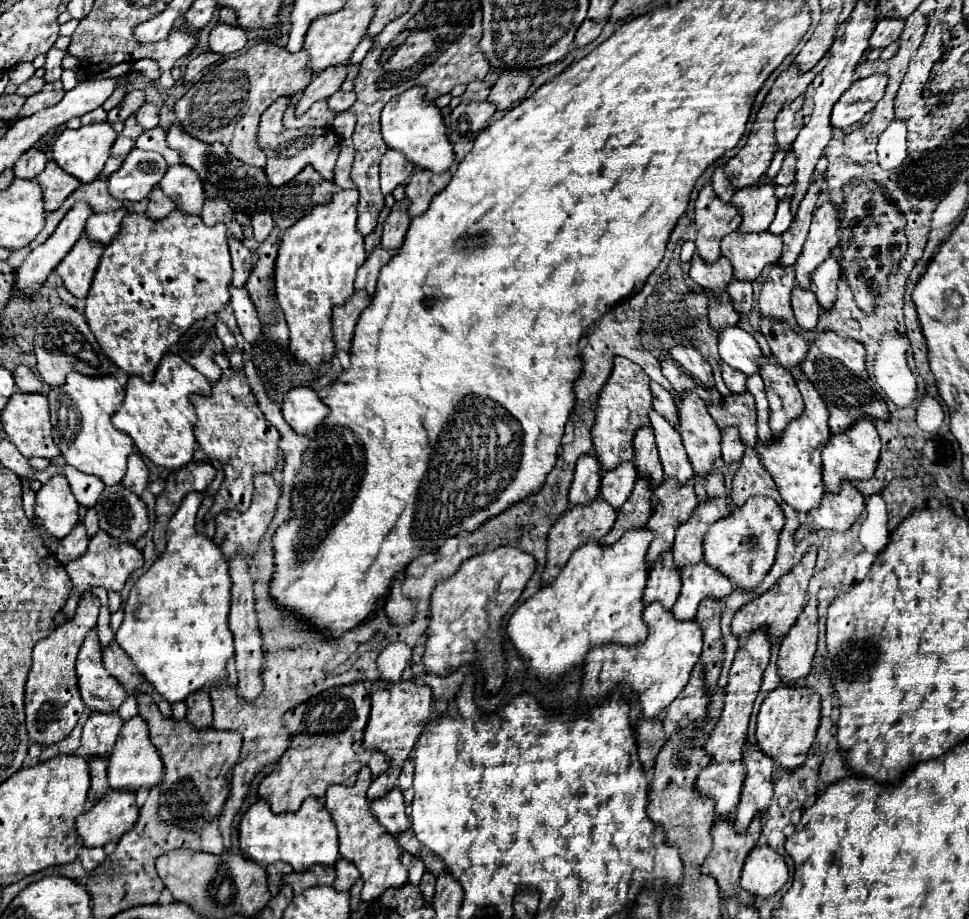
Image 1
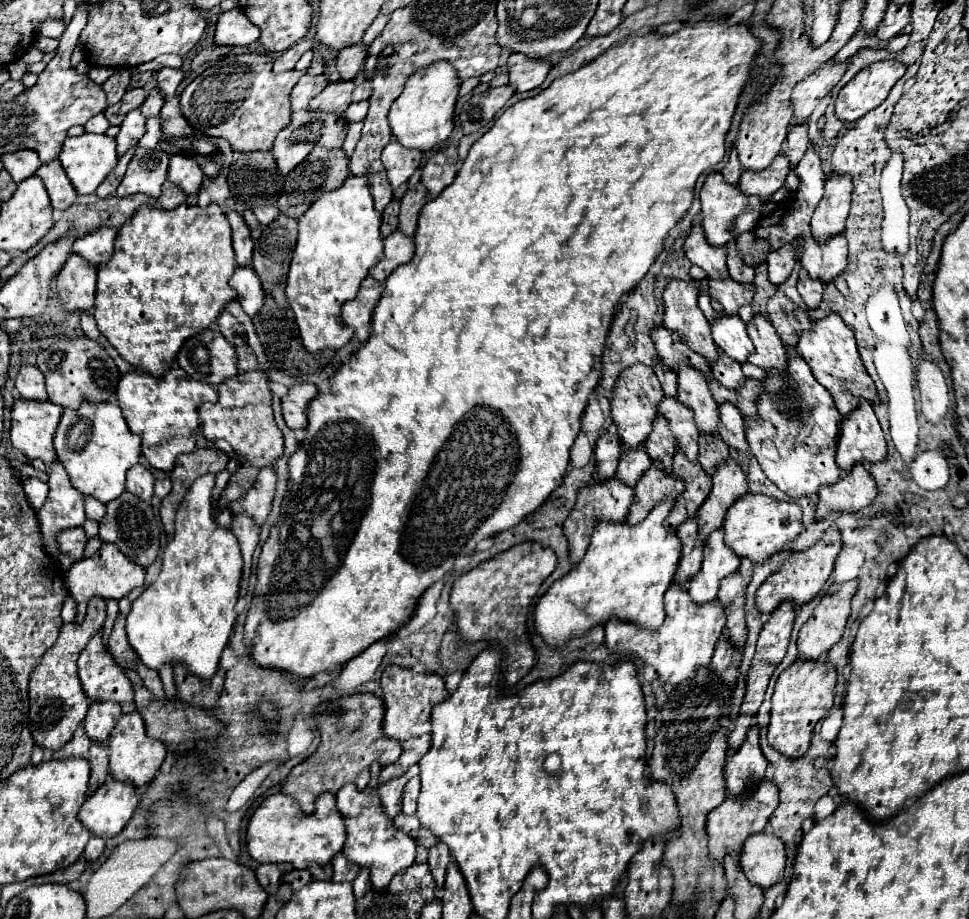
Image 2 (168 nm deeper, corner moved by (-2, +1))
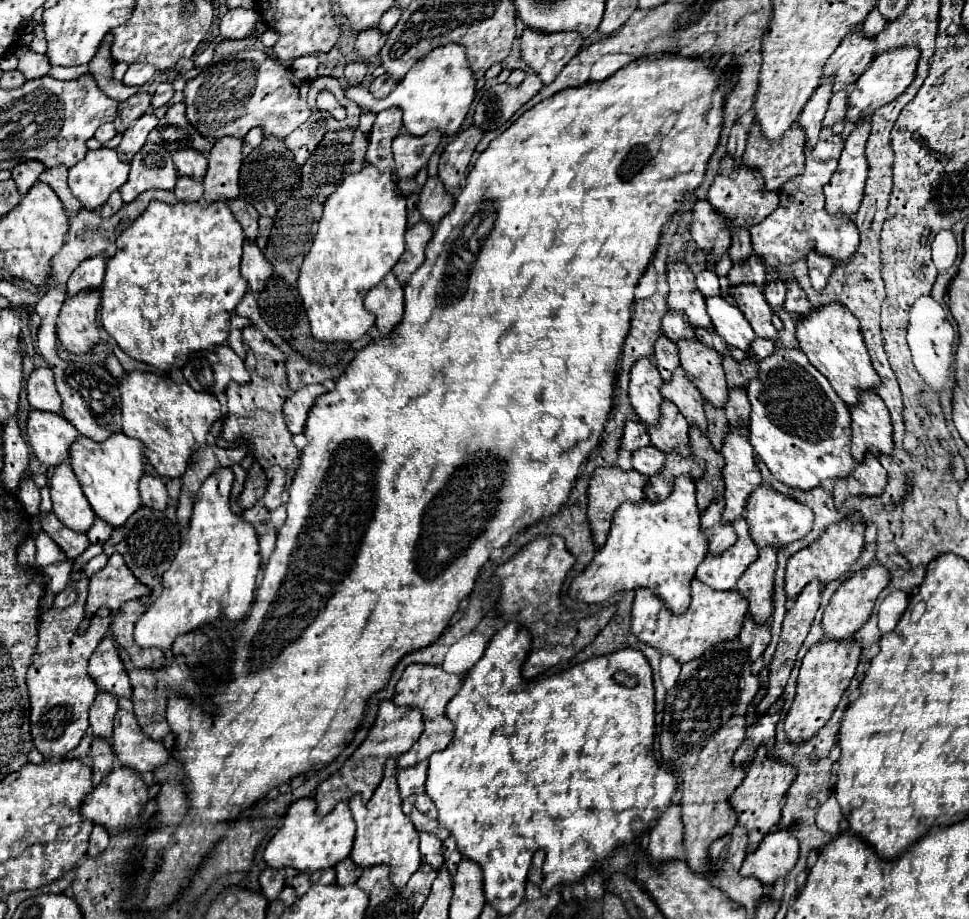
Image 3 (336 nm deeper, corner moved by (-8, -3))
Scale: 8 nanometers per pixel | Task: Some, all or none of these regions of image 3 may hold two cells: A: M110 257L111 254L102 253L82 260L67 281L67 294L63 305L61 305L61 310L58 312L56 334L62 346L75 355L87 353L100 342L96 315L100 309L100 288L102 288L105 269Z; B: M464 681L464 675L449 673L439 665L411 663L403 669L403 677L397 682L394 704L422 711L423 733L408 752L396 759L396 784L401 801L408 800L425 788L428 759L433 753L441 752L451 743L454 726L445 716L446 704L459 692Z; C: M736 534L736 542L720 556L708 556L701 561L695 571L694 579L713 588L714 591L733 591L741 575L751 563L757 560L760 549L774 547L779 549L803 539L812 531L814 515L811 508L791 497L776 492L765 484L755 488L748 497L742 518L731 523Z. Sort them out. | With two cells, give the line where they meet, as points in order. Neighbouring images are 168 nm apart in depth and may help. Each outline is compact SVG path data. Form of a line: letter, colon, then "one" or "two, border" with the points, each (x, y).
A: two, border (99, 289), (97, 287), (90, 287), (67, 294)
B: two, border (427, 761), (419, 761), (413, 766), (397, 770)
C: two, border (742, 516), (745, 520), (750, 539), (759, 549)

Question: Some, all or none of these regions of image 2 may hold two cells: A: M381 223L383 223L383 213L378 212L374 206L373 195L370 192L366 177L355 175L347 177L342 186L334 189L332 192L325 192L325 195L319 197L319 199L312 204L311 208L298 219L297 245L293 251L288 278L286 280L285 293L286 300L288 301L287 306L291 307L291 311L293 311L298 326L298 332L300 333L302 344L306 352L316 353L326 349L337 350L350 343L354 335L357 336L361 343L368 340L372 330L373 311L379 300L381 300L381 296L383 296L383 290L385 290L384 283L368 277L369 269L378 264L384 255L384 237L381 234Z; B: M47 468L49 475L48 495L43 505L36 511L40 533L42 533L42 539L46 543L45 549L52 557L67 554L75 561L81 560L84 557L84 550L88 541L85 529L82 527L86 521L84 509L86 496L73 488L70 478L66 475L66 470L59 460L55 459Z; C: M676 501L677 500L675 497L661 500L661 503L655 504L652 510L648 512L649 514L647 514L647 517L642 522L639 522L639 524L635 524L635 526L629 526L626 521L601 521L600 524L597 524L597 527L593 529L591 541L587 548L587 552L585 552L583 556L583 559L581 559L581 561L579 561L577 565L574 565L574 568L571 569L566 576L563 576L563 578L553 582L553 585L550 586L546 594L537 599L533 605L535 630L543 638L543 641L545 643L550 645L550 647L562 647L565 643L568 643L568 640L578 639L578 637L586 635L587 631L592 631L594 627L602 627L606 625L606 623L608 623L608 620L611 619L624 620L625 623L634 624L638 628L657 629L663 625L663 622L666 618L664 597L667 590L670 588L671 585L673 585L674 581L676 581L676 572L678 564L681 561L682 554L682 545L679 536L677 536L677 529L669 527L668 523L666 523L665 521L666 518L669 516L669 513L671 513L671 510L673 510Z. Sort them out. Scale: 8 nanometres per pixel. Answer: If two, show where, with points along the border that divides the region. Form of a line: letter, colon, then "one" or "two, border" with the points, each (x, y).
A: two, border (367, 277), (360, 283), (354, 298), (347, 301), (340, 311), (342, 320), (354, 334)
B: two, border (81, 527), (66, 527), (56, 534), (56, 544), (60, 553)
C: one

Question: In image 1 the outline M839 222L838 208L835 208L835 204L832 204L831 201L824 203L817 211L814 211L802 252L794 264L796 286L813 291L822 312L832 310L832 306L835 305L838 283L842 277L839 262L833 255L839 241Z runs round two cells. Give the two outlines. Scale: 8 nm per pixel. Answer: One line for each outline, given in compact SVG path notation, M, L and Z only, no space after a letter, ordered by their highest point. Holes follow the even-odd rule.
M831 201L814 211L802 252L794 264L796 286L810 290L811 274L838 246L839 222L838 208Z
M832 255L823 261L811 274L810 290L816 295L816 301L821 306L822 312L832 310L837 299L838 283L842 271L839 268L836 256Z

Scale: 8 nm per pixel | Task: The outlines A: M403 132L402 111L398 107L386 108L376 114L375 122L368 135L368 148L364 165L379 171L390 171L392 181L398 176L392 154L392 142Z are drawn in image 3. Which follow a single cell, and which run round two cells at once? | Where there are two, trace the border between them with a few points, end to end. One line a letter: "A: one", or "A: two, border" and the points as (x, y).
A: one

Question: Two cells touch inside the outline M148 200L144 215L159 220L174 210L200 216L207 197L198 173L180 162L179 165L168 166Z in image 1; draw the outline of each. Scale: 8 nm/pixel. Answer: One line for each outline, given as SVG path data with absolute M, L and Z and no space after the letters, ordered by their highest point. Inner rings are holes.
M182 162L168 166L158 188L175 202L176 210L198 216L202 213L207 200L203 182L197 172Z
M158 187L152 190L148 200L149 205L147 205L147 211L145 211L144 215L151 219L164 219L164 217L176 210L175 202L171 201Z

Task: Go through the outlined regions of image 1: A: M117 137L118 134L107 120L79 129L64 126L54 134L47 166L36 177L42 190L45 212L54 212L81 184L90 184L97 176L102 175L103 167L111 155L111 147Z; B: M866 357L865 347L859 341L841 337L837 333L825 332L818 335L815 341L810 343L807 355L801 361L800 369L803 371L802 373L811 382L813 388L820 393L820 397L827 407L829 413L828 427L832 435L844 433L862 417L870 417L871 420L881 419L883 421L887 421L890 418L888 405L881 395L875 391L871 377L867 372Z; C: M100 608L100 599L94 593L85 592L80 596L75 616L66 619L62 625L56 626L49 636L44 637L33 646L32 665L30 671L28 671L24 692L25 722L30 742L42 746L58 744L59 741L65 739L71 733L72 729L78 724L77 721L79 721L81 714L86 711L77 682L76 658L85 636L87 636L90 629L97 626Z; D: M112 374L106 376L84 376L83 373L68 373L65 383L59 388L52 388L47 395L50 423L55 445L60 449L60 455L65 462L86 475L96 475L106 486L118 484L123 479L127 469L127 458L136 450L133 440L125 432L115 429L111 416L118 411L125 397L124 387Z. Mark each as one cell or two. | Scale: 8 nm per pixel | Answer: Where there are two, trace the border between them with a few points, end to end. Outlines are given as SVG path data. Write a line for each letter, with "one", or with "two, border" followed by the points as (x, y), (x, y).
A: two, border (49, 156), (61, 168), (82, 183)
B: one
C: one
D: one

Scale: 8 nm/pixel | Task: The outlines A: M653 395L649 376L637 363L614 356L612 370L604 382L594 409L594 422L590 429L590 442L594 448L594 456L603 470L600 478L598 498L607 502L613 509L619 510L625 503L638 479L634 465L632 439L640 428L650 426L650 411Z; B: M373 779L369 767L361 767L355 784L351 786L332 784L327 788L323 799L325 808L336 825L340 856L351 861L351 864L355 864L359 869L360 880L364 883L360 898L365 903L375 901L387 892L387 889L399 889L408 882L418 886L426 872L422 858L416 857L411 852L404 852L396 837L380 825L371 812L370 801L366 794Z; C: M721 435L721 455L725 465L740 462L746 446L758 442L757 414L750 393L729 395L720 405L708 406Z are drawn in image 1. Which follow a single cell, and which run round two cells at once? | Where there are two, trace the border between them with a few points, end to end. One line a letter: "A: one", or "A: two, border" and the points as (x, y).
A: two, border (631, 460), (624, 460), (620, 464), (603, 471)
B: two, border (404, 852), (399, 857), (399, 861), (407, 873), (408, 881)
C: two, border (722, 432), (732, 426), (738, 431), (740, 441), (745, 446)

